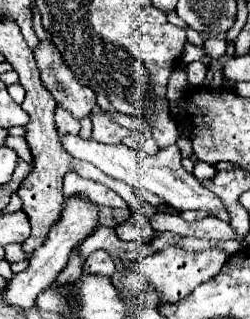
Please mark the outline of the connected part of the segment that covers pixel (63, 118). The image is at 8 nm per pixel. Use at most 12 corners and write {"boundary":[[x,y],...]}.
{"boundary":[[56,107],[58,133],[78,133],[80,121],[64,107]]}

